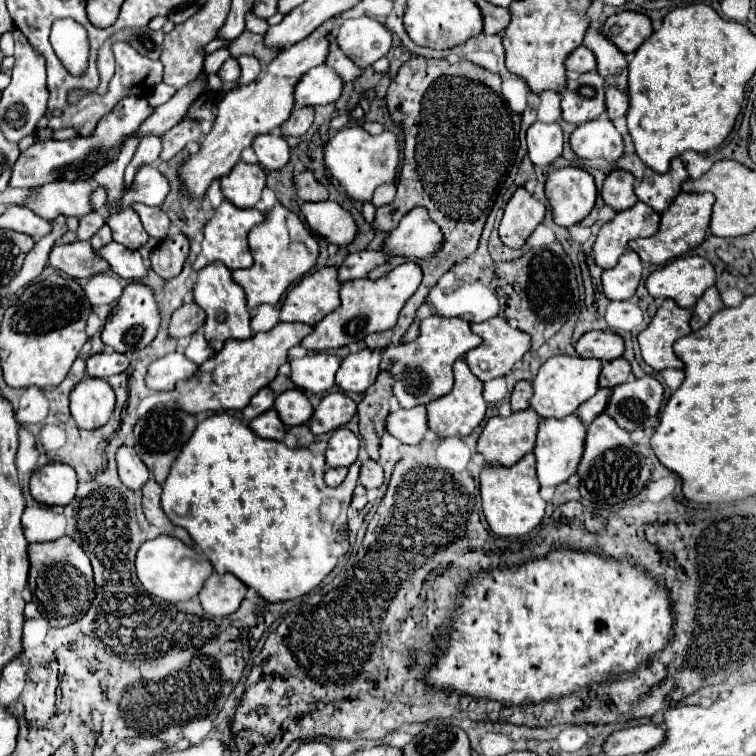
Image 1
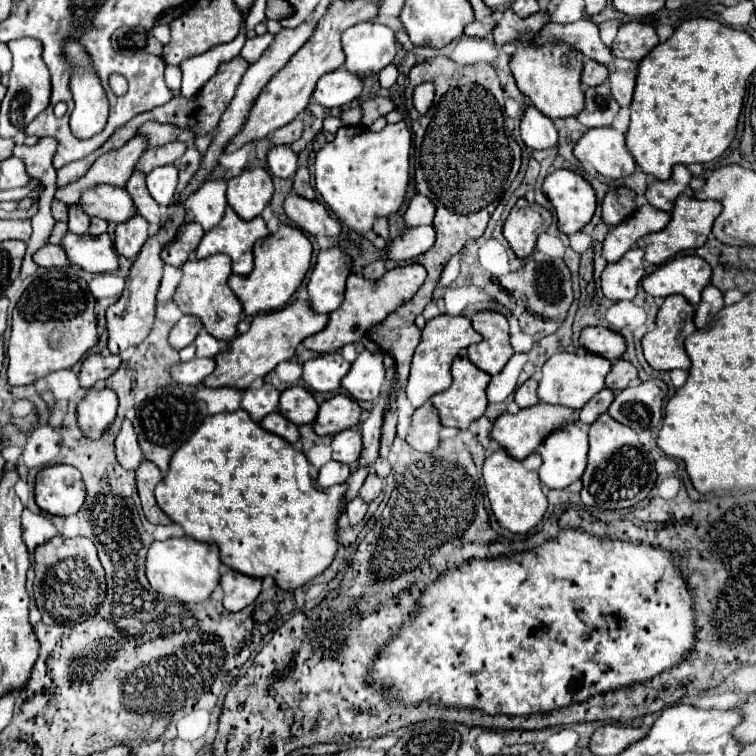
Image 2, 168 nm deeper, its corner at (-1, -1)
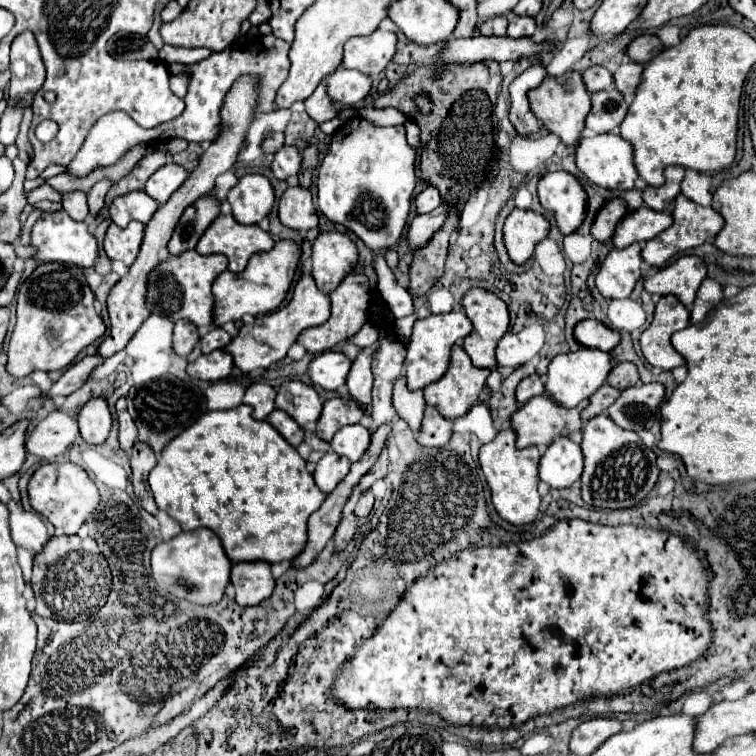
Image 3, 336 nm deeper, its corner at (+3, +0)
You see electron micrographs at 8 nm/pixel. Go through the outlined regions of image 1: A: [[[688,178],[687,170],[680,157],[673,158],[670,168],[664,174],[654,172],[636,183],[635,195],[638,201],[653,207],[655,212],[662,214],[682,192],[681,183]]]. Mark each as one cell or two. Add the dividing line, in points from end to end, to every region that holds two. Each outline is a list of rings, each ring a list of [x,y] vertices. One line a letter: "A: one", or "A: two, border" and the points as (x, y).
A: one

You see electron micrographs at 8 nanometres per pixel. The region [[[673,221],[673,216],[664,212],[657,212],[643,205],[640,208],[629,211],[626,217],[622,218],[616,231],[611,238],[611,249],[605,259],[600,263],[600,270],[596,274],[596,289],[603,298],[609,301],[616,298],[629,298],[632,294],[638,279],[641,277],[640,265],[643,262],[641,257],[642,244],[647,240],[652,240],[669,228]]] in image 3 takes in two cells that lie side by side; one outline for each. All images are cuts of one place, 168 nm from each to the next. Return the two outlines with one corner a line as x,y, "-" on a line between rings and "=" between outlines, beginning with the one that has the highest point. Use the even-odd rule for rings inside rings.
643,205
627,212
626,217
622,218
611,238
611,247
623,250
631,244
643,244
669,228
672,221
672,215
=
641,243
623,250
611,247
596,274
596,289
609,301
629,298
641,277

